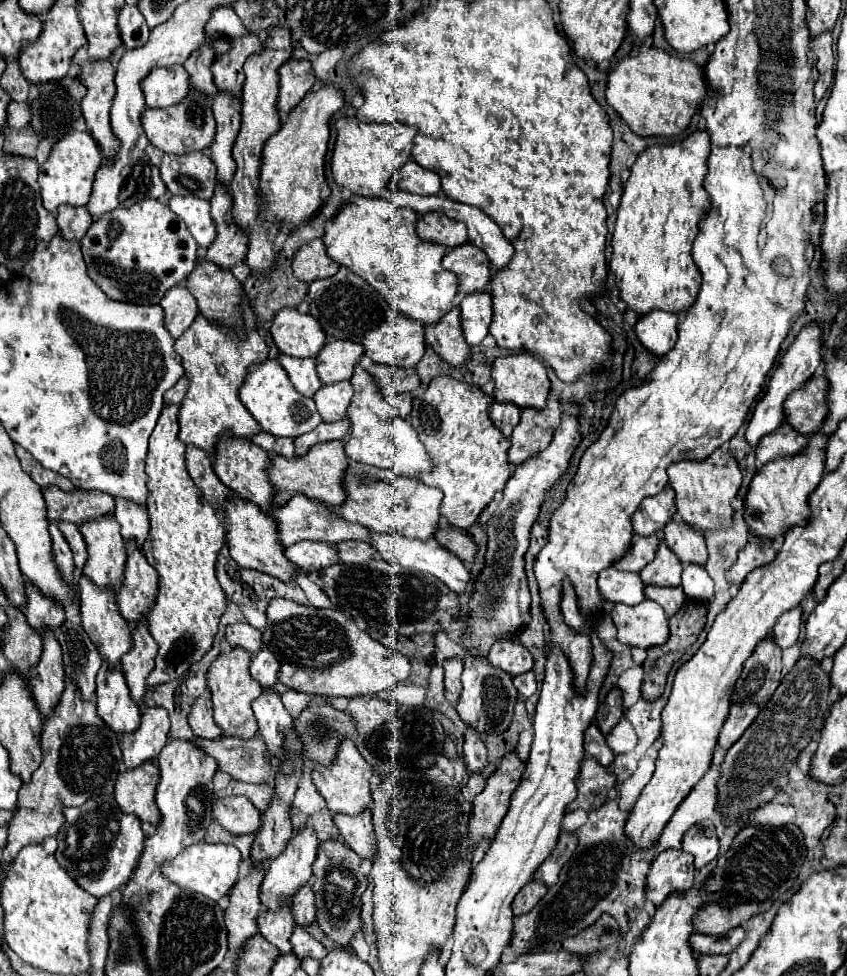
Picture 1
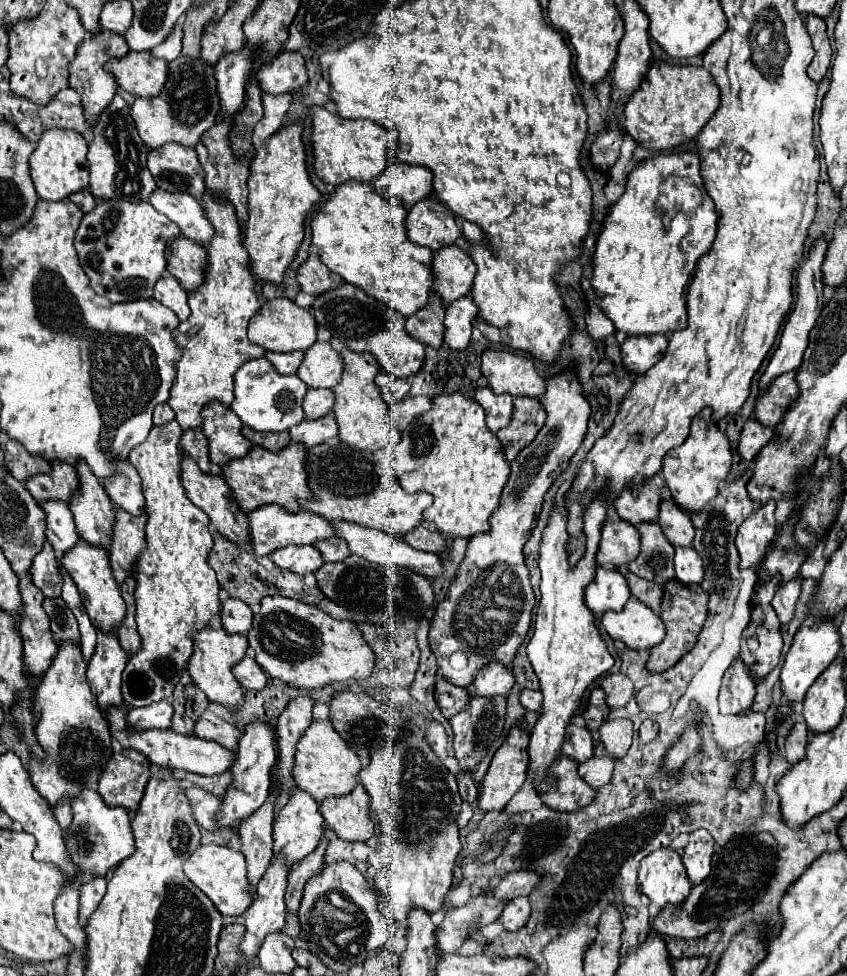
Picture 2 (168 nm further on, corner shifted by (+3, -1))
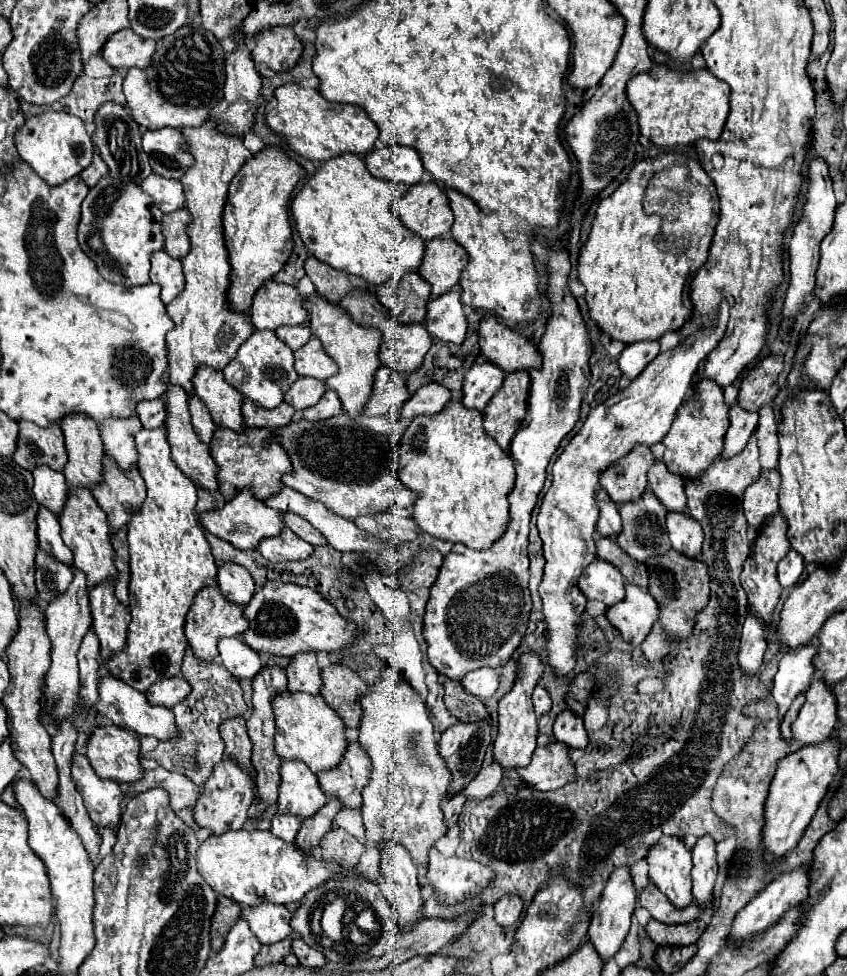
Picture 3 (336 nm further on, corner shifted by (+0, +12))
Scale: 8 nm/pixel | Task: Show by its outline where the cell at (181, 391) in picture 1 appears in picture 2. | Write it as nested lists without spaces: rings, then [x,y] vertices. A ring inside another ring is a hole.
[[[168,403],[158,405],[158,407],[154,409],[154,415],[152,415],[152,423],[154,423],[154,425],[164,425],[166,421],[168,421],[168,423],[174,421],[174,413],[170,411],[170,405],[168,405]]]

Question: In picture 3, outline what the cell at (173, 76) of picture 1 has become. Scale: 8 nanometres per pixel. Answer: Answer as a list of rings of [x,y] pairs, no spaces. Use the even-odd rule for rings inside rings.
[[[121,30],[109,38],[101,58],[113,68],[141,68],[147,70],[155,54],[155,40],[143,40],[133,30]]]

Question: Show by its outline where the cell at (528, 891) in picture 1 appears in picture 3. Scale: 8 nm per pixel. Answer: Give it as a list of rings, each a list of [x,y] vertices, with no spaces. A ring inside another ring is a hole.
[[[505,894],[501,900],[495,902],[495,914],[497,922],[501,926],[515,926],[523,912],[523,900],[517,894]]]

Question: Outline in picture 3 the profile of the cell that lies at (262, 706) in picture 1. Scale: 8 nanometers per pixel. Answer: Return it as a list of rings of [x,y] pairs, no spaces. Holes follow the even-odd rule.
[[[221,760],[213,768],[209,780],[203,786],[203,792],[195,806],[195,822],[203,828],[211,828],[213,834],[239,830],[249,818],[249,808],[253,800],[255,800],[255,780],[251,778],[251,774],[235,760]]]

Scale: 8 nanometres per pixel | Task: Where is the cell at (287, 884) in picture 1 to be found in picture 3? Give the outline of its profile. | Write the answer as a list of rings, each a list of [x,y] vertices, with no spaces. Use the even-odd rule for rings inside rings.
[[[301,762],[281,764],[281,786],[279,786],[279,810],[277,814],[293,814],[301,820],[313,818],[321,806],[327,804],[327,796],[321,790],[317,776]]]

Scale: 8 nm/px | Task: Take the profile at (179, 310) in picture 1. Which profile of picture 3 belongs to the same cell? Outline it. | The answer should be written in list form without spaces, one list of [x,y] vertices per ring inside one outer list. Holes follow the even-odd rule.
[[[165,250],[155,252],[151,258],[151,282],[161,286],[161,300],[171,304],[185,290],[181,262],[171,258]]]

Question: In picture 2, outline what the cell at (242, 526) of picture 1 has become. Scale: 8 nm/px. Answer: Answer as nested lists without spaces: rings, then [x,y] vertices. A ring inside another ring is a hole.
[[[184,455],[182,461],[180,461],[180,479],[182,479],[182,487],[188,495],[188,499],[208,515],[210,525],[216,527],[218,533],[222,533],[226,539],[230,539],[230,541],[234,541],[242,547],[248,545],[248,519],[246,519],[246,513],[238,507],[238,503],[234,501],[234,493],[230,491],[230,487],[226,485],[226,481],[220,475],[202,473],[196,467],[194,459]]]

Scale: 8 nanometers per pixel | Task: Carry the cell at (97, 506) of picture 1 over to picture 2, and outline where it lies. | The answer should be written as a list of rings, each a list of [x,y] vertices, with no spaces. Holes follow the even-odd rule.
[[[50,461],[50,473],[32,475],[24,485],[38,503],[46,499],[70,501],[72,493],[78,489],[78,475],[68,463]]]

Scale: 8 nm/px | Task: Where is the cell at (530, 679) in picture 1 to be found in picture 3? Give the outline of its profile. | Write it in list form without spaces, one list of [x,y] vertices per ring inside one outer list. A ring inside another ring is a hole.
[[[537,684],[535,692],[533,692],[533,706],[535,706],[537,716],[549,712],[549,708],[551,708],[551,698],[549,698],[549,692],[545,690],[543,684]]]

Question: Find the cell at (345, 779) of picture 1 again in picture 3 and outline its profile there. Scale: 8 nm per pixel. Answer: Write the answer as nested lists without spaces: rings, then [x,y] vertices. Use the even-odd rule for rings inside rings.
[[[285,692],[275,698],[275,718],[277,718],[277,734],[275,734],[275,752],[281,760],[299,760],[311,768],[313,774],[333,770],[341,764],[349,740],[345,738],[345,724],[333,710],[325,704],[323,696],[309,694],[291,694]]]

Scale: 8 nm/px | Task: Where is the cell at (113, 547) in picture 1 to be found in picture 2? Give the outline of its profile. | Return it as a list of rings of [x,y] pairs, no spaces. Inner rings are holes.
[[[78,463],[78,495],[70,499],[70,511],[76,521],[76,529],[84,541],[110,549],[112,525],[114,525],[114,503],[106,495],[100,479],[86,467]]]

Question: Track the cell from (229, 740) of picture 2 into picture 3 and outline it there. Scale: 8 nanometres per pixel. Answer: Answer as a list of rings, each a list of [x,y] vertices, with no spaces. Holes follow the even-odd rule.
[[[229,718],[221,724],[221,738],[225,742],[225,754],[229,754],[233,760],[237,760],[251,776],[253,766],[251,766],[251,740],[247,736],[247,724],[245,718]]]

